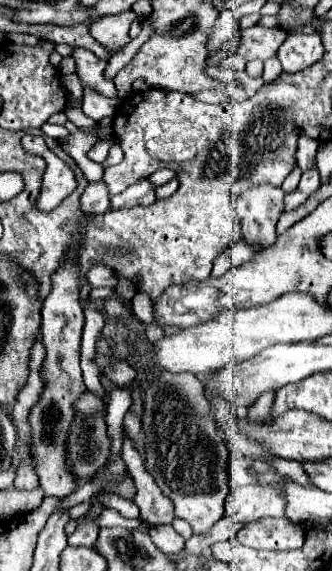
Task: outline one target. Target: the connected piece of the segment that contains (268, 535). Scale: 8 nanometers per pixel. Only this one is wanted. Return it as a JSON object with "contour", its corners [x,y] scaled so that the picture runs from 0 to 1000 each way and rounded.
{"contour":[[[789,905],[765,916],[747,916],[741,923],[729,923],[717,930],[717,947],[765,958],[765,961],[831,961],[831,965],[855,965],[855,961],[898,961],[910,958],[916,944],[922,944],[922,923],[910,919],[886,919],[855,905]]]}

